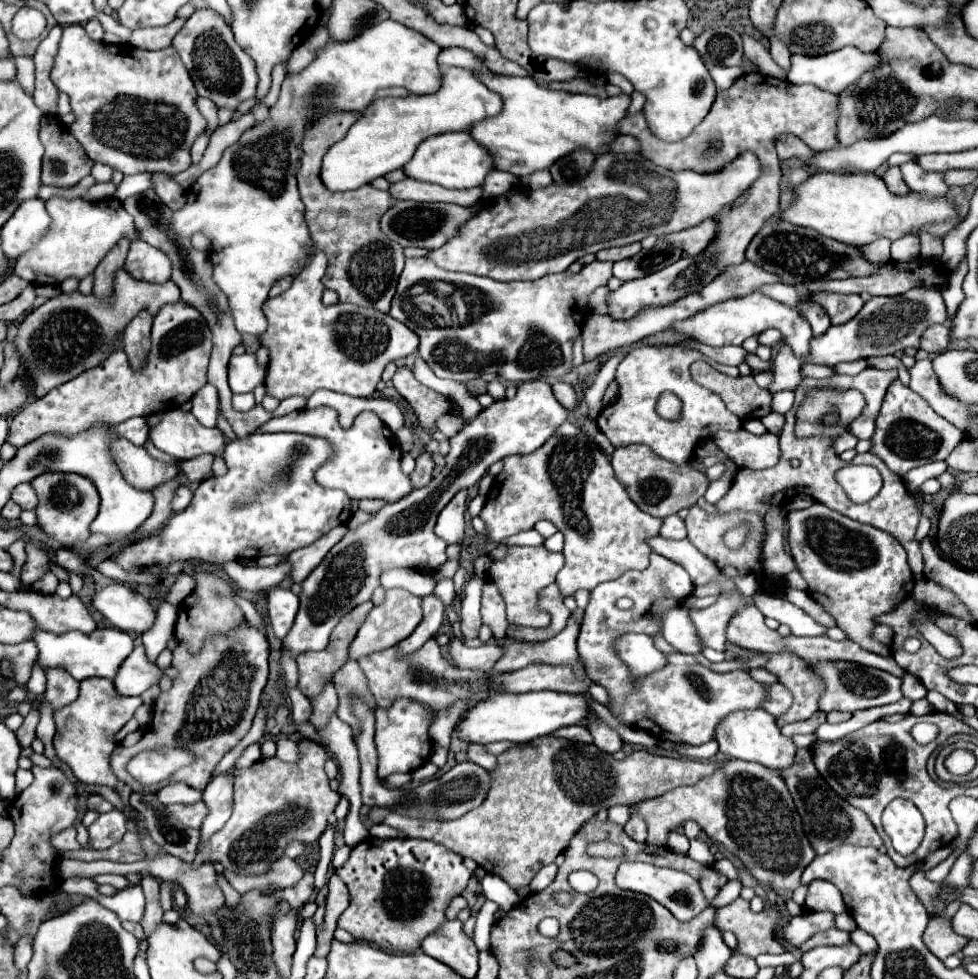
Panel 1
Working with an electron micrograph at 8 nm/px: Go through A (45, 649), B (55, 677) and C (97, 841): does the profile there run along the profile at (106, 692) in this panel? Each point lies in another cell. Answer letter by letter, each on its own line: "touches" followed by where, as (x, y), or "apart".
A: touches (94, 677)
B: touches (71, 702)
C: touches (126, 820)

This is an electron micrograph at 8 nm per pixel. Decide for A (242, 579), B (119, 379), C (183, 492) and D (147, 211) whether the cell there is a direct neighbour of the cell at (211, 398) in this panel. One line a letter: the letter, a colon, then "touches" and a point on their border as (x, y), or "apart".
A: apart
B: touches (197, 390)
C: apart
D: touches (217, 394)

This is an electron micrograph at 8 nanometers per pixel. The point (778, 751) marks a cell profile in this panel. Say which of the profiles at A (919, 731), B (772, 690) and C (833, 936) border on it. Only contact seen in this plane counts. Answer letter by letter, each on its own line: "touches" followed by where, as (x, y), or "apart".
A: apart
B: touches (767, 711)
C: apart

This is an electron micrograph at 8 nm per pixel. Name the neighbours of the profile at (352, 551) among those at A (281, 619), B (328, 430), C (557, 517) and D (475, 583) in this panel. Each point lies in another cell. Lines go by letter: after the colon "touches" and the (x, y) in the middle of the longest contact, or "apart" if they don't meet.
A: touches (295, 617)
B: touches (401, 498)
C: touches (539, 446)
D: apart

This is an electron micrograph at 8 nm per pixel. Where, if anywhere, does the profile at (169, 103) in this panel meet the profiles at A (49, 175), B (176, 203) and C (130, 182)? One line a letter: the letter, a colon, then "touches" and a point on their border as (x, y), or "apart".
A: touches (80, 144)
B: touches (163, 173)
C: touches (139, 172)

